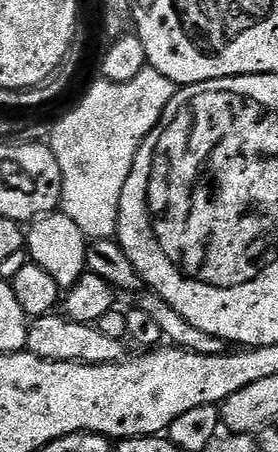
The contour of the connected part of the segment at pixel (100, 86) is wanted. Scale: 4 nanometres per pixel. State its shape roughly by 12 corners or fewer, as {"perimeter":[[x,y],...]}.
{"perimeter":[[150,66],[96,80],[49,139],[61,211],[115,236],[143,139],[177,92]]}

